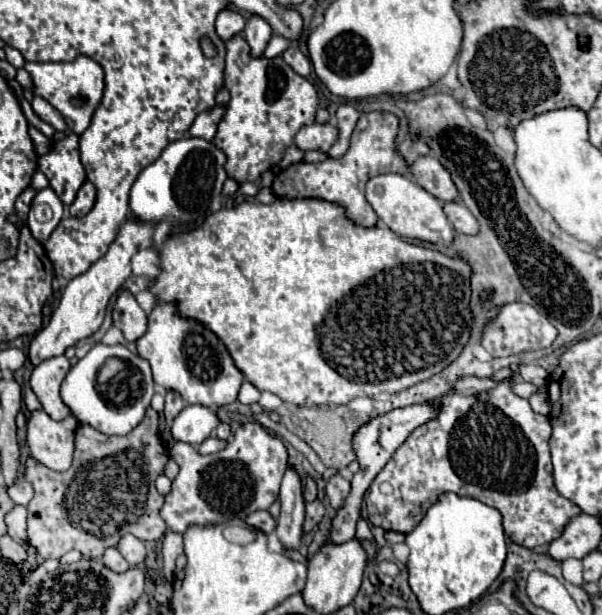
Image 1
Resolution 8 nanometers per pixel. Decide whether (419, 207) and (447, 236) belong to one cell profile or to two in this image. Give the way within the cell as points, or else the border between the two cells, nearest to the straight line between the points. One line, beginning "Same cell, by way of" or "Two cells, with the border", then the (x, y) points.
Same cell, by way of (437, 218)

